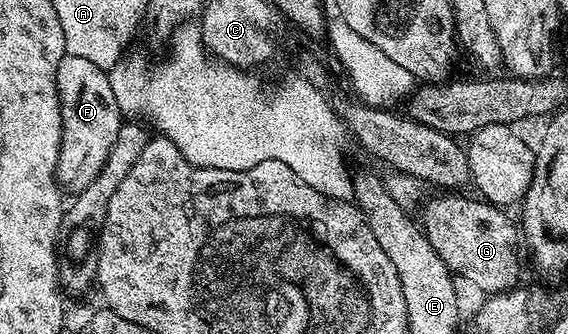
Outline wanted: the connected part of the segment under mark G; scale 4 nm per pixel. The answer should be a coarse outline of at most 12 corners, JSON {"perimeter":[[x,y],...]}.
{"perimeter":[[435,194],[429,246],[483,294],[520,283],[521,232],[502,207]]}

